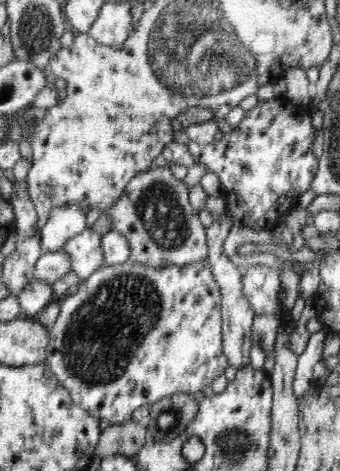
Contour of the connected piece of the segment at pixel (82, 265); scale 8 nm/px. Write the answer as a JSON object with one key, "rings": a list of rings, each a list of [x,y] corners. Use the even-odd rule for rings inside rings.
{"rings":[[[86,228],[74,238],[66,240],[66,244],[62,248],[70,255],[72,271],[81,279],[88,278],[104,265],[100,238],[101,234],[98,234],[92,228]]]}

